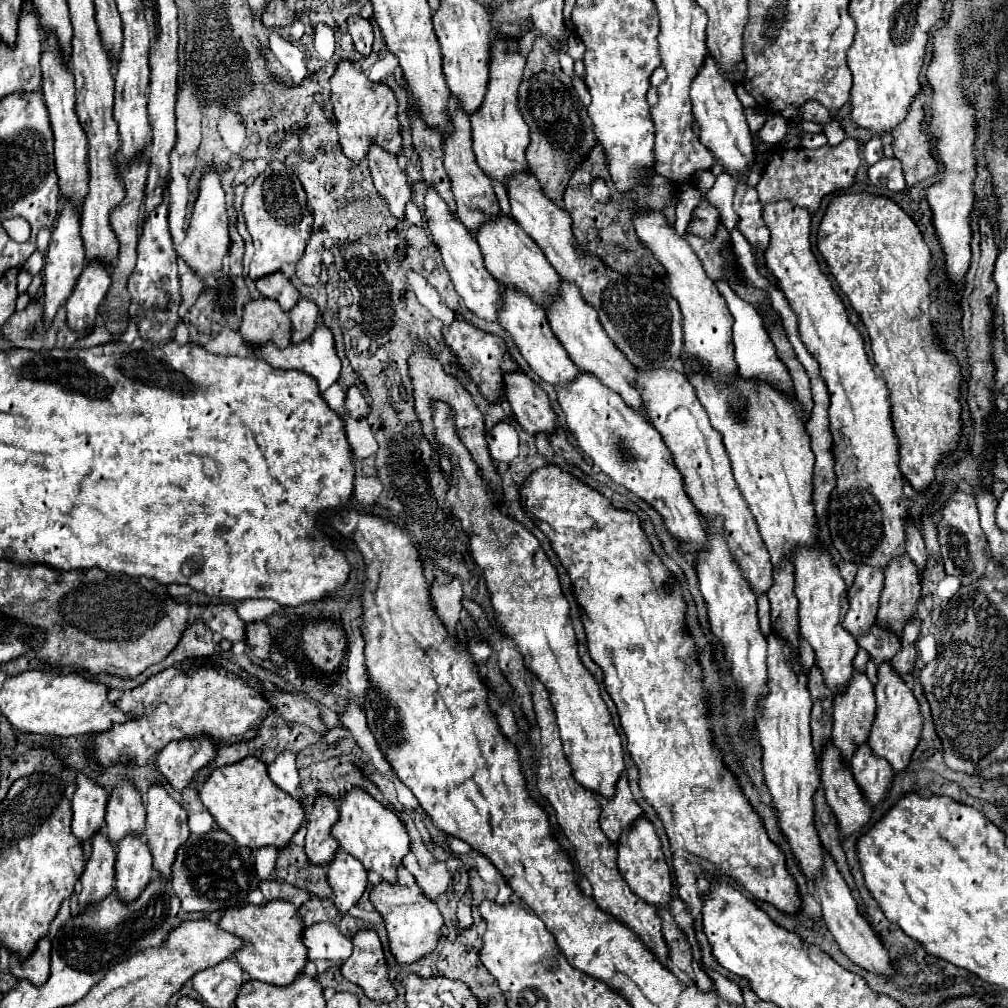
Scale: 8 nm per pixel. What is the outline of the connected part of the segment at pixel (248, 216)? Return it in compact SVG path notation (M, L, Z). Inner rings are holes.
M271 161L267 169L247 187L243 197L243 217L255 243L255 255L249 267L249 277L253 281L279 271L285 263L297 263L301 259L313 227L313 217L307 211L305 191L297 175L281 161ZM265 211L271 211L273 215L273 233L271 219L265 219Z

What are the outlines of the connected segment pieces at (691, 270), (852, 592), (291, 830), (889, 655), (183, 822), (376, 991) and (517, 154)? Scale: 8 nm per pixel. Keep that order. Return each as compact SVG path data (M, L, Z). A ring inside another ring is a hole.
M661 213L637 217L635 231L637 231L641 243L653 251L653 255L661 261L661 265L665 267L665 271L669 275L671 295L679 301L679 307L683 313L683 339L685 339L687 353L699 357L703 367L713 377L727 379L729 375L733 375L737 371L737 365L733 359L733 341L731 341L733 317L727 309L725 299L717 291L715 283L705 275L699 259L687 245L685 237L679 237Z
M857 565L855 581L847 591L849 611L843 619L843 627L853 637L859 637L861 633L865 633L869 625L875 621L881 589L883 589L883 569Z
M245 757L239 763L215 769L201 787L199 797L221 829L227 831L237 845L251 849L267 845L283 849L305 823L303 805L269 779L267 765L257 757Z
M877 621L875 625L871 625L871 633L867 633L867 637L859 637L857 643L859 647L869 651L875 665L893 659L893 655L899 651L899 637L895 637L895 633L883 633Z
M153 785L147 793L147 827L145 827L145 837L147 837L147 845L151 849L153 855L153 869L165 879L171 879L171 865L175 861L175 853L179 849L179 845L183 845L183 841L187 841L189 837L189 827L187 827L187 813L185 809L161 787L161 785Z
M359 931L353 937L353 953L341 965L341 973L351 983L359 985L375 1003L389 1003L397 997L387 977L385 955L375 931Z
M493 27L491 37L491 61L489 61L489 83L483 105L471 113L471 131L473 131L473 151L479 167L493 179L505 183L513 173L527 171L529 165L525 161L525 149L529 145L529 129L519 113L517 89L523 77L525 57L519 57L519 39L505 37Z

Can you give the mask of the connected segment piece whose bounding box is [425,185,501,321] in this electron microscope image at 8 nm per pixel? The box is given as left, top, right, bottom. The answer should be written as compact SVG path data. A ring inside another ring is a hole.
M427 185L427 193L425 193L425 219L427 219L427 227L429 233L437 245L437 249L441 251L445 269L451 275L451 281L455 285L455 291L463 297L465 305L477 313L479 317L487 319L487 321L495 321L497 317L497 309L501 305L501 291L499 291L499 283L491 277L491 273L485 269L483 265L483 255L479 251L479 245L475 241L475 237L469 233L469 229L459 221L459 217L455 213L451 213L451 209L447 207L447 203L441 199L441 195Z

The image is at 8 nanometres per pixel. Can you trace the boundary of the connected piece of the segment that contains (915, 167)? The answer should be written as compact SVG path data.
M915 97L909 105L907 117L891 131L893 153L903 163L903 173L909 187L937 173L937 161L931 157L929 135L923 119L923 103Z

